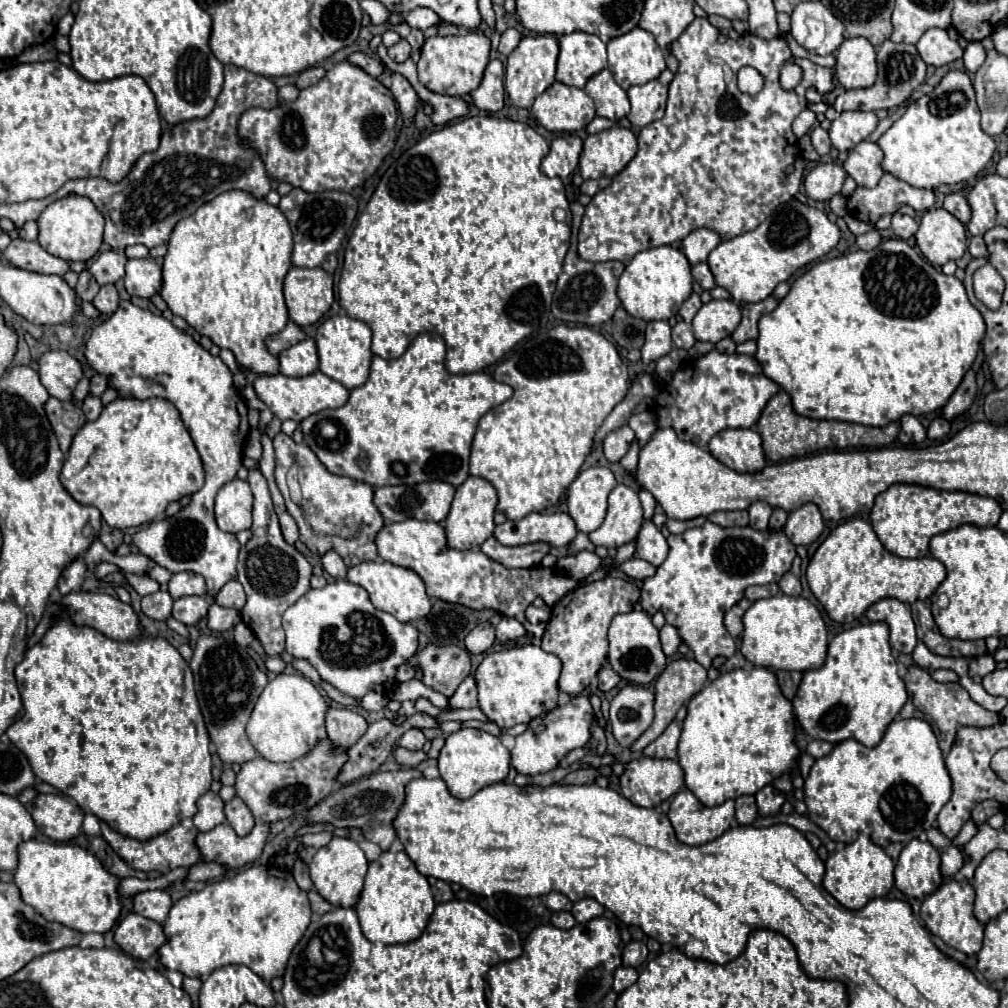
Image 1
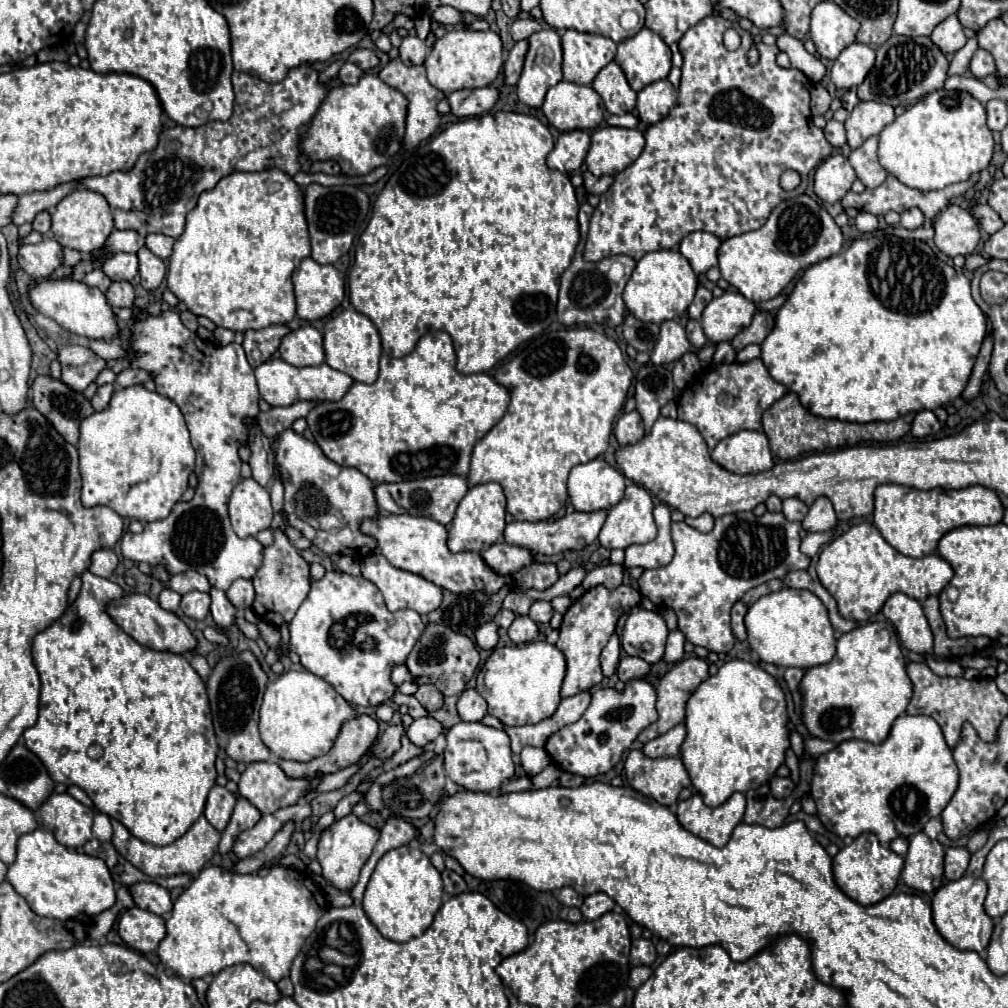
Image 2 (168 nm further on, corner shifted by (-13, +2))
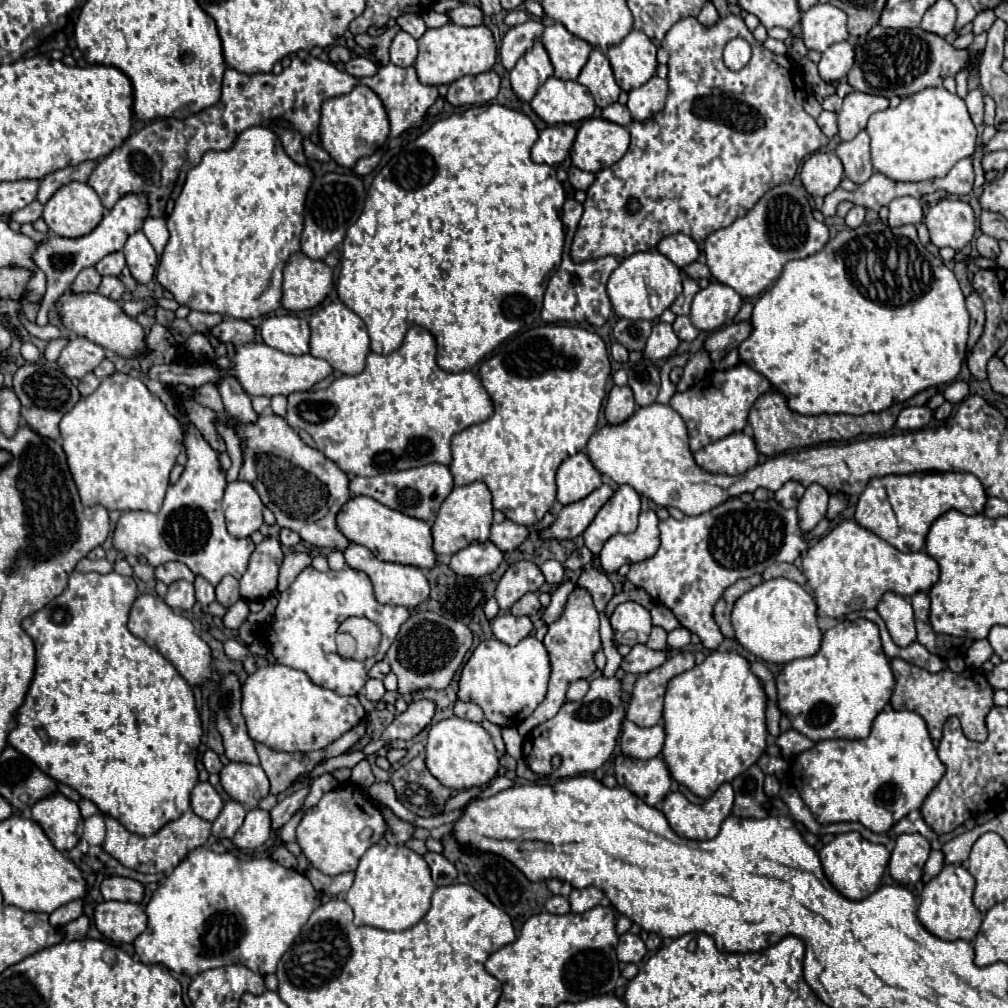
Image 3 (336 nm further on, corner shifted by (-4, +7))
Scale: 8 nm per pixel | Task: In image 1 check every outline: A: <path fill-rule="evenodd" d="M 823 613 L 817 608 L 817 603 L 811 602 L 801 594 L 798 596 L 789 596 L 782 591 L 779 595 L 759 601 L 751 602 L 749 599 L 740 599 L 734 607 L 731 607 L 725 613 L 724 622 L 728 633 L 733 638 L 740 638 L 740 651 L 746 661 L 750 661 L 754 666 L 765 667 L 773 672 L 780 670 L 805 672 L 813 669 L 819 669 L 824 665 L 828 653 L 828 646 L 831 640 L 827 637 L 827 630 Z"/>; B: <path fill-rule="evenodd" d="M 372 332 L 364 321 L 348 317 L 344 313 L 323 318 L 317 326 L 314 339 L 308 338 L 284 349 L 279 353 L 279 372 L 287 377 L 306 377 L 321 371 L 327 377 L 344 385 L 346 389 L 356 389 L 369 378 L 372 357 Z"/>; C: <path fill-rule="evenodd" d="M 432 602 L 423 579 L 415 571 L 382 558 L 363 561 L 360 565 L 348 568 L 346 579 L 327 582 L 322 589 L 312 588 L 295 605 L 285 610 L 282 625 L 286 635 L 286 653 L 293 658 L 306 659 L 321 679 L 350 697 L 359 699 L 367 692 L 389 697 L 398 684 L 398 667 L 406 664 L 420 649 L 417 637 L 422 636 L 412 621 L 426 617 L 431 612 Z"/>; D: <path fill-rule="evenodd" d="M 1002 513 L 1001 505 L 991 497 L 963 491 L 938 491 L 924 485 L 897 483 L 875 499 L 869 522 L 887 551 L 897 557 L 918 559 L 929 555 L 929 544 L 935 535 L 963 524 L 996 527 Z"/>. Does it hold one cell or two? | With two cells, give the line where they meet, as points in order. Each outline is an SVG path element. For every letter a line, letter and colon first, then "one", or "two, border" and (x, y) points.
A: two, border (752, 602), (742, 614), (743, 629), (740, 638)
B: two, border (314, 339), (317, 354), (319, 369)
C: two, border (345, 579), (358, 584), (375, 607), (390, 612), (403, 622), (411, 623)
D: one

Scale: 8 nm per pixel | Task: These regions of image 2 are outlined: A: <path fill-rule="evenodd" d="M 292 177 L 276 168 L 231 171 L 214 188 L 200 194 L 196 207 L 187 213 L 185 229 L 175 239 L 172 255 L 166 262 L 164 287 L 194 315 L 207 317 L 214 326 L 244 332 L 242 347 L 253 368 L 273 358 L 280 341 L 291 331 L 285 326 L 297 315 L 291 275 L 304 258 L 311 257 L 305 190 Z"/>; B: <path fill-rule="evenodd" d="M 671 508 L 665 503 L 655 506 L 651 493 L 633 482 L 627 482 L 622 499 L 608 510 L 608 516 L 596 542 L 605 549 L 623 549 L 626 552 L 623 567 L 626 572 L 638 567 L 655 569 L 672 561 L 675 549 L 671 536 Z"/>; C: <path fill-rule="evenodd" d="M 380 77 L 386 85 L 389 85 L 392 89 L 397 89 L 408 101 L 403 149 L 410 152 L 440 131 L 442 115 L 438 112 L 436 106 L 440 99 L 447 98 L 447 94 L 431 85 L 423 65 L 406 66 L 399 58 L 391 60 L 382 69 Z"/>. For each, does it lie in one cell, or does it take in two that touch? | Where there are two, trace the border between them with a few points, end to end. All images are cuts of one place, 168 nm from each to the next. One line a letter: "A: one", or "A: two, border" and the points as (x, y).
A: two, border (284, 324), (270, 324), (262, 328), (251, 328), (244, 332)
B: two, border (654, 505), (652, 515), (656, 528), (655, 537), (645, 543), (631, 544), (624, 549)
C: one

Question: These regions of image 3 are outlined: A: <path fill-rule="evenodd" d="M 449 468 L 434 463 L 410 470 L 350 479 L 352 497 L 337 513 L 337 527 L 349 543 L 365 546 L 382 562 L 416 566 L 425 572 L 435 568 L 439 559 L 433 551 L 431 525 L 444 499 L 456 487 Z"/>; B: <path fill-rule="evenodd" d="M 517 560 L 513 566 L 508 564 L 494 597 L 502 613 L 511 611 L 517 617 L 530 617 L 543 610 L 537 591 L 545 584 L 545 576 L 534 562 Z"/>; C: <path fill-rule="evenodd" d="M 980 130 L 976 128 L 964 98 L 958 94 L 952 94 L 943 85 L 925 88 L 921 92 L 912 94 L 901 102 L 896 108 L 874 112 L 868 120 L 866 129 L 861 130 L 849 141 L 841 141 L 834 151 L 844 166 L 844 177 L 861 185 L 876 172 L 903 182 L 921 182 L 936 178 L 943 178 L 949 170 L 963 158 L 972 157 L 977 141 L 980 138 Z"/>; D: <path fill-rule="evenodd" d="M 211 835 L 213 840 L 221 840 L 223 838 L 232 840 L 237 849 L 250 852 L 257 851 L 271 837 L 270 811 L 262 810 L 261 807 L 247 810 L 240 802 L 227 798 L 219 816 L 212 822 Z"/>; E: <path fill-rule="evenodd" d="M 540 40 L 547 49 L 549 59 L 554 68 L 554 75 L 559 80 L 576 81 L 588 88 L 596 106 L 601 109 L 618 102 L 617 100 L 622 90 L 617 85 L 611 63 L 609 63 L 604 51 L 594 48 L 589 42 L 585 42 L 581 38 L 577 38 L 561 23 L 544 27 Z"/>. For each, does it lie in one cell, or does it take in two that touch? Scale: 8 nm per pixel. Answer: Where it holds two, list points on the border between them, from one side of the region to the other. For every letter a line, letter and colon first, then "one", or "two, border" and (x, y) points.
A: two, border (352, 496), (367, 495), (393, 509), (418, 517), (430, 525)
B: two, border (536, 592), (529, 591), (525, 593), (510, 610)
C: two, border (866, 129), (869, 137), (869, 159), (874, 170)
D: two, border (248, 810), (241, 825), (232, 835), (232, 839)
E: two, border (594, 48), (590, 52), (576, 80)

